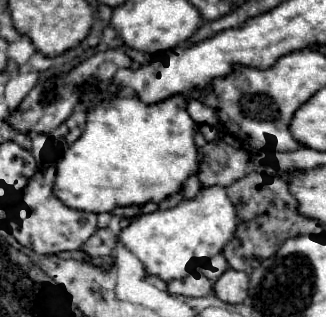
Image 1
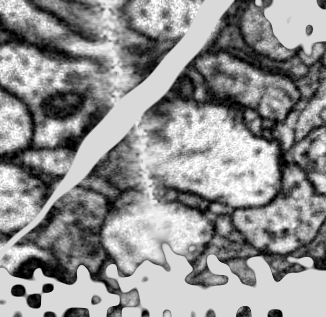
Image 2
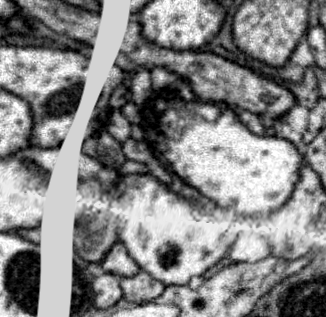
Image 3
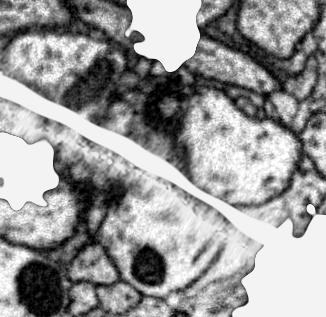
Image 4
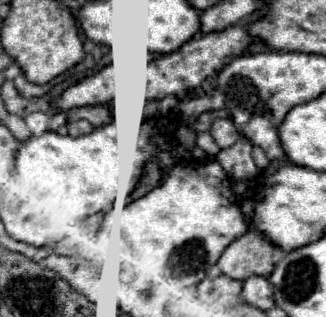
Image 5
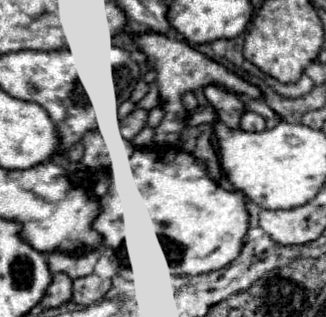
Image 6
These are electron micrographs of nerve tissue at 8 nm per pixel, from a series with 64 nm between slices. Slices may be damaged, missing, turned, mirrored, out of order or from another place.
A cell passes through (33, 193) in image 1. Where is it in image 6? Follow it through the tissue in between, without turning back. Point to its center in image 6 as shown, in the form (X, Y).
(302, 225)

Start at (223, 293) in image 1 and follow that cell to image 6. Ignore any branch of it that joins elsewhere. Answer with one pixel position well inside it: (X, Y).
(61, 291)

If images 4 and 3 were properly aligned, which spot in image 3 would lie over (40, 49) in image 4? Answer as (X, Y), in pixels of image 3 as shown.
(15, 61)

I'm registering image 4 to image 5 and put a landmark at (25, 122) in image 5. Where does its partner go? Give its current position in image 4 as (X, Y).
(295, 106)

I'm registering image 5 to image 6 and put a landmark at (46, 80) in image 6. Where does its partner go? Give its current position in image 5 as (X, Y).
(278, 82)

